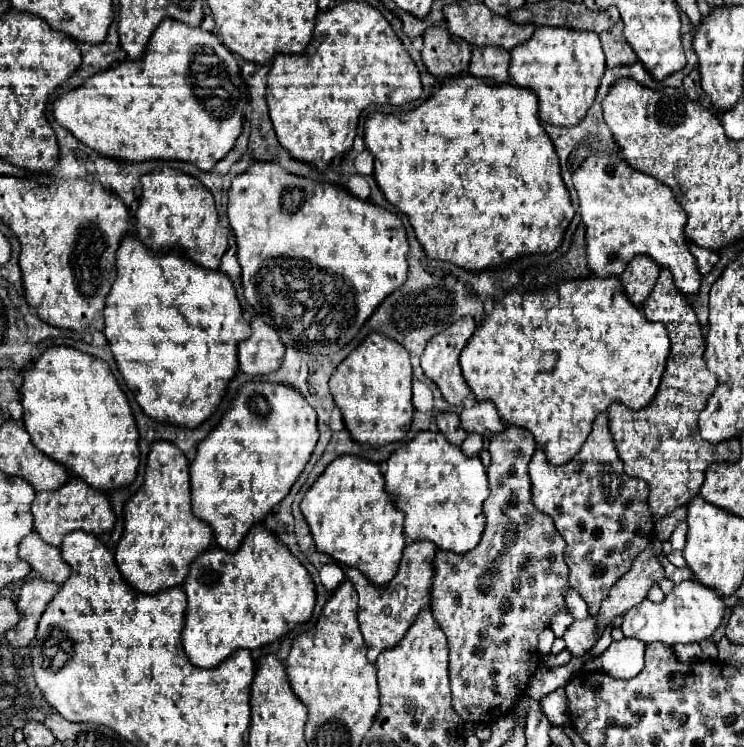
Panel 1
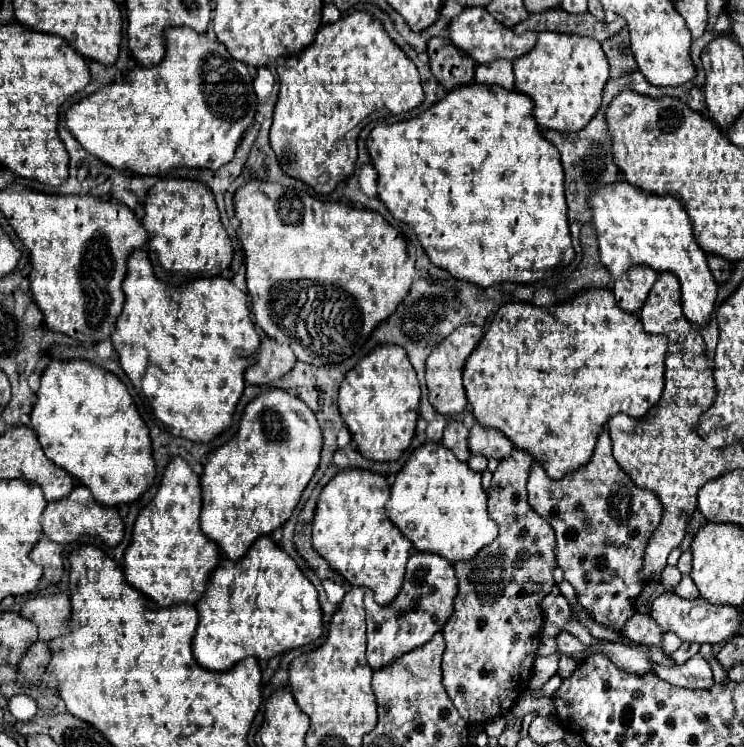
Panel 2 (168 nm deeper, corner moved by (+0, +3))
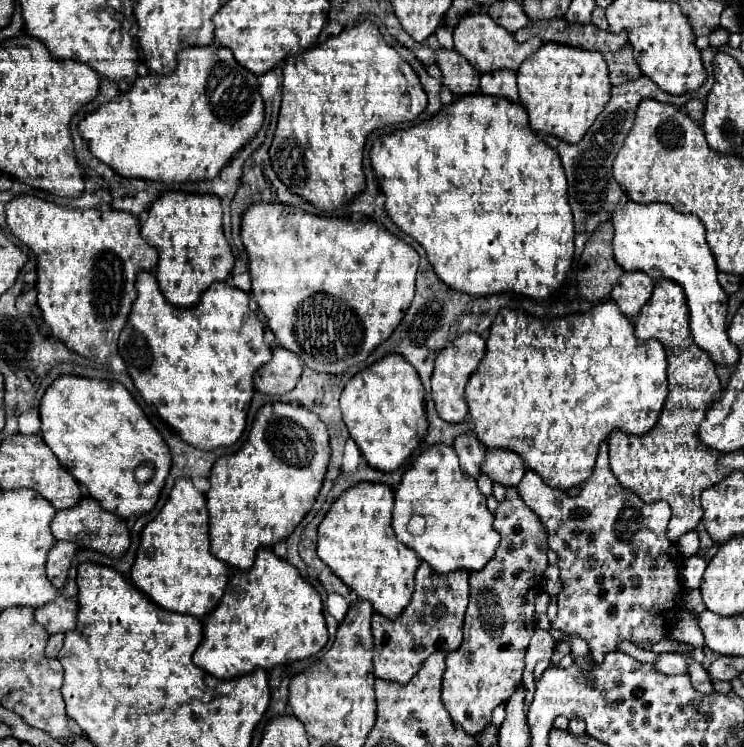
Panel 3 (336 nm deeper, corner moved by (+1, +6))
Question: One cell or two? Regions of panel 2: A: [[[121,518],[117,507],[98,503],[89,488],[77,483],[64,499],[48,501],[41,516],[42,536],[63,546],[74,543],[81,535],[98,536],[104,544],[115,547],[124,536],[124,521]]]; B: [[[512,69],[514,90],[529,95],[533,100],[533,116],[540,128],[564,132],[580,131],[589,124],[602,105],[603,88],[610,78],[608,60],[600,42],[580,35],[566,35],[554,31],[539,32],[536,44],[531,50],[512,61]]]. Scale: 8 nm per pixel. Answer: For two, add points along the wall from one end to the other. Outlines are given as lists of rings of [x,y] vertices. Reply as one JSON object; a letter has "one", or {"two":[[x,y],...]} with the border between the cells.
{"A":"one","B":"one"}

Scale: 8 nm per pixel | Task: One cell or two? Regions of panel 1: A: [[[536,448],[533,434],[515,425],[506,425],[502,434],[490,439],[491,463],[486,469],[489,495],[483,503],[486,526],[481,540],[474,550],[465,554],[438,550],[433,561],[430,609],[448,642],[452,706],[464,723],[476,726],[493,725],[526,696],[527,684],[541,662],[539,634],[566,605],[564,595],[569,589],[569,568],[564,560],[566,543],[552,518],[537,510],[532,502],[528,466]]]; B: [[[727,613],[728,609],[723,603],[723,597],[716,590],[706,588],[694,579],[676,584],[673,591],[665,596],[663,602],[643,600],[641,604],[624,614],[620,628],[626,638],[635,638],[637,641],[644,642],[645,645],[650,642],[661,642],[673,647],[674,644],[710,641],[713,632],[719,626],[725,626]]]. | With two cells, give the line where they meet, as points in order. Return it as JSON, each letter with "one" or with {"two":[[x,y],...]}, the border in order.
{"A":"one","B":"one"}

